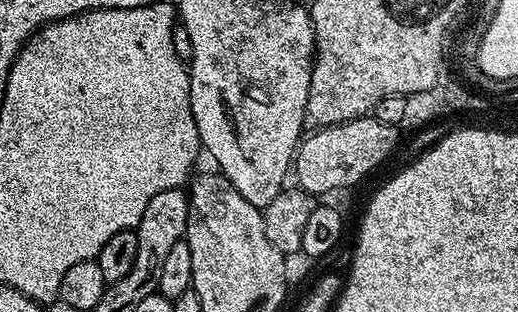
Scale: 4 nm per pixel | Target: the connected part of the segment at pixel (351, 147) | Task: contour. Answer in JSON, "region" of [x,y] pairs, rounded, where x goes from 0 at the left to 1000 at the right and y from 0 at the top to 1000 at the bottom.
{"region":[[[716,365],[664,385],[658,397],[616,404],[600,420],[579,446],[569,481],[566,577],[610,635],[622,631],[622,615],[647,615],[653,603],[678,603],[697,587],[730,526],[753,506],[774,433],[764,401],[726,385]]]}

